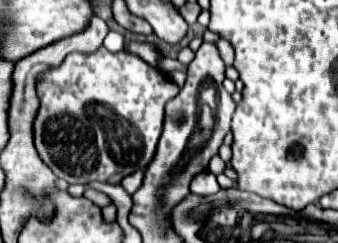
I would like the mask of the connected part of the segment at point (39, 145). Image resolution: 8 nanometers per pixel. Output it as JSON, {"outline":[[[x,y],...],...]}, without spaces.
{"outline":[[[102,46],[92,54],[68,54],[60,66],[38,76],[36,92],[40,108],[34,118],[34,146],[44,164],[68,184],[90,184],[94,180],[120,184],[124,176],[146,168],[154,158],[156,144],[162,134],[164,106],[180,92],[180,88],[170,80],[170,76],[128,50],[112,54]]]}

